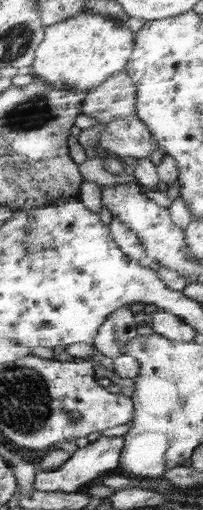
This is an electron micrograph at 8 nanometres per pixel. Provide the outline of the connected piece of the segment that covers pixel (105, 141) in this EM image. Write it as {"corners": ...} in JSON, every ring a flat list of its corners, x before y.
{"corners":[[137,115,104,125,99,146,120,159,147,159,155,149,161,148,149,127]]}

